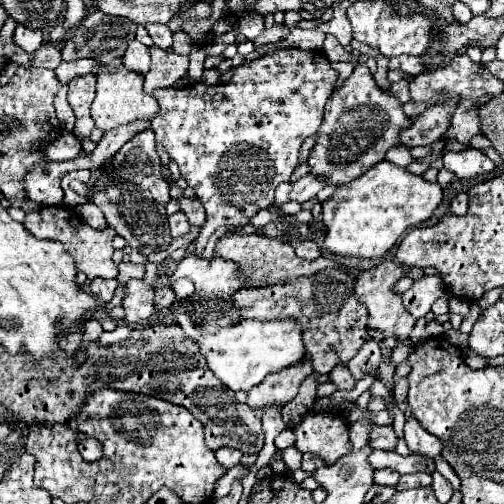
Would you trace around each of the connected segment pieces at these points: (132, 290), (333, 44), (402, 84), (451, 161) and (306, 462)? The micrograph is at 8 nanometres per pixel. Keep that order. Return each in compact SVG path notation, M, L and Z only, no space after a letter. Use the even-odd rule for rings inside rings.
M130 279L126 283L126 297L122 305L126 309L126 321L146 321L154 313L154 289L146 287L140 279Z
M326 35L326 41L324 41L324 47L322 49L326 51L326 55L328 55L328 59L331 62L347 61L355 66L355 57L336 41L334 35Z
M402 79L402 81L398 81L398 83L392 83L390 85L390 93L396 97L396 99L400 99L402 103L406 103L408 99L410 99L410 93L408 93L408 79Z
M468 147L464 151L446 151L442 153L444 169L454 173L458 179L472 179L482 173L488 173L494 169L494 163L474 147Z
M304 453L302 458L302 469L311 472L320 467L325 466L326 464L320 457L316 455L312 455L310 453Z

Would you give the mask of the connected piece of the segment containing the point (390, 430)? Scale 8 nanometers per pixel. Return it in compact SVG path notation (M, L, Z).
M386 425L386 427L374 427L370 431L370 445L374 449L396 449L396 443L398 443L398 437L394 433L394 427L392 425Z

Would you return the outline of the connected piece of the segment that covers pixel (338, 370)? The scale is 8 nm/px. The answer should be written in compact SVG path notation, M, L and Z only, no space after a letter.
M336 363L336 367L328 375L330 383L334 383L338 389L352 389L356 379L348 373L348 367L344 363Z

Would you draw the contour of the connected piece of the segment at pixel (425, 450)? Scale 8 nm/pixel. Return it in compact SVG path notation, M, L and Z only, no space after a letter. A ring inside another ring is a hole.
M414 417L410 421L406 421L404 425L404 433L406 433L406 445L412 453L422 453L428 459L436 459L442 455L442 441L434 435L430 435Z

